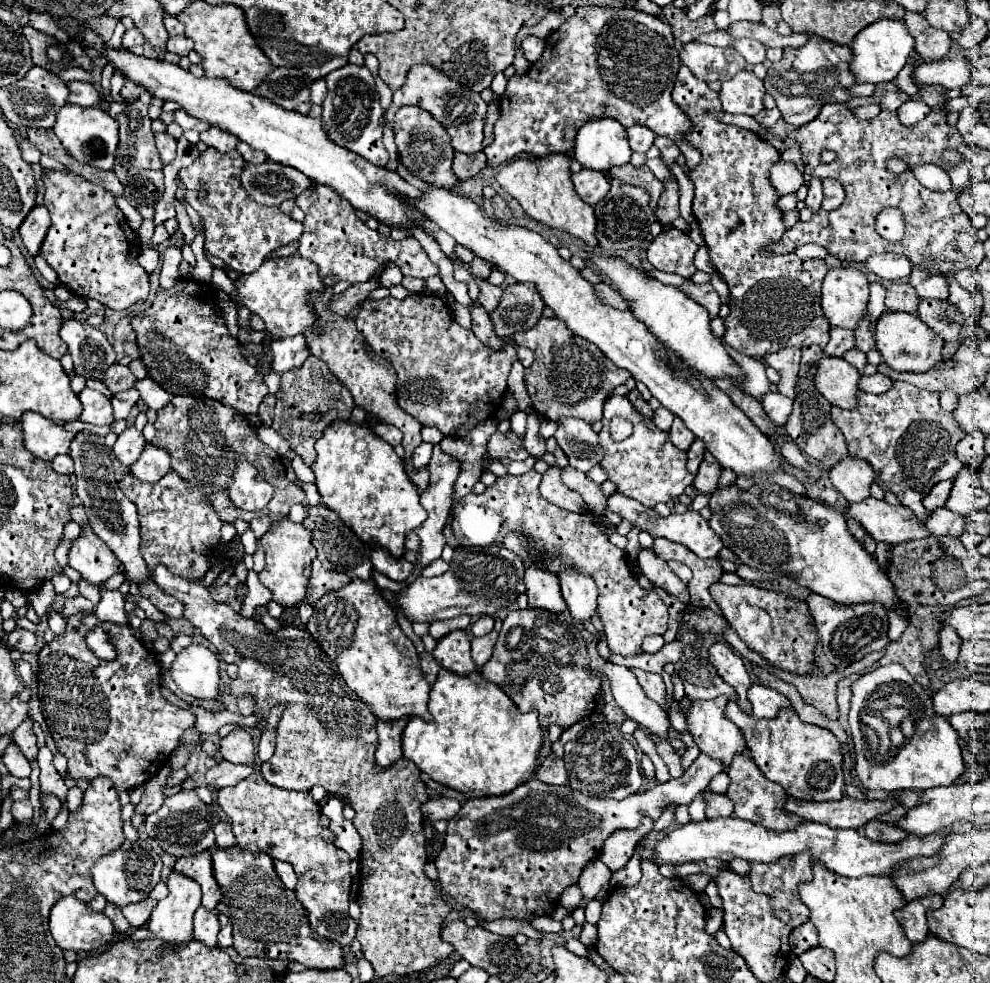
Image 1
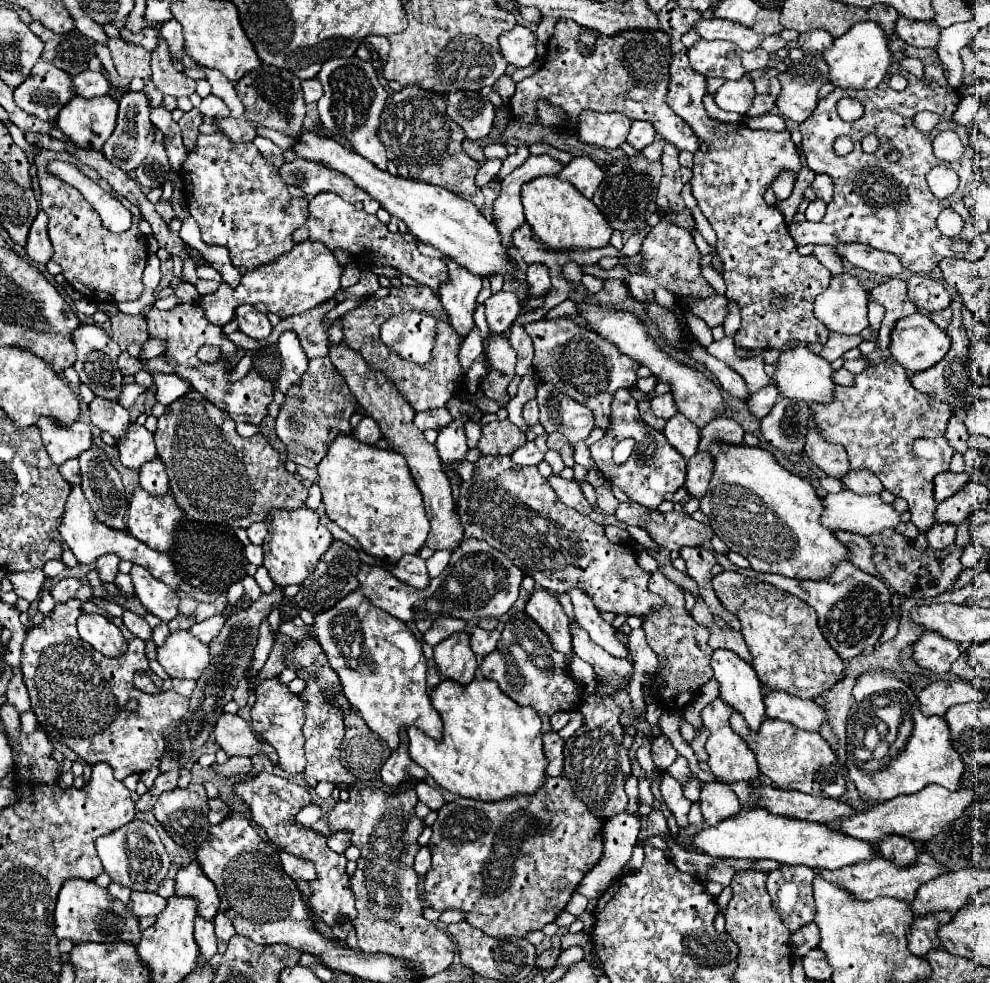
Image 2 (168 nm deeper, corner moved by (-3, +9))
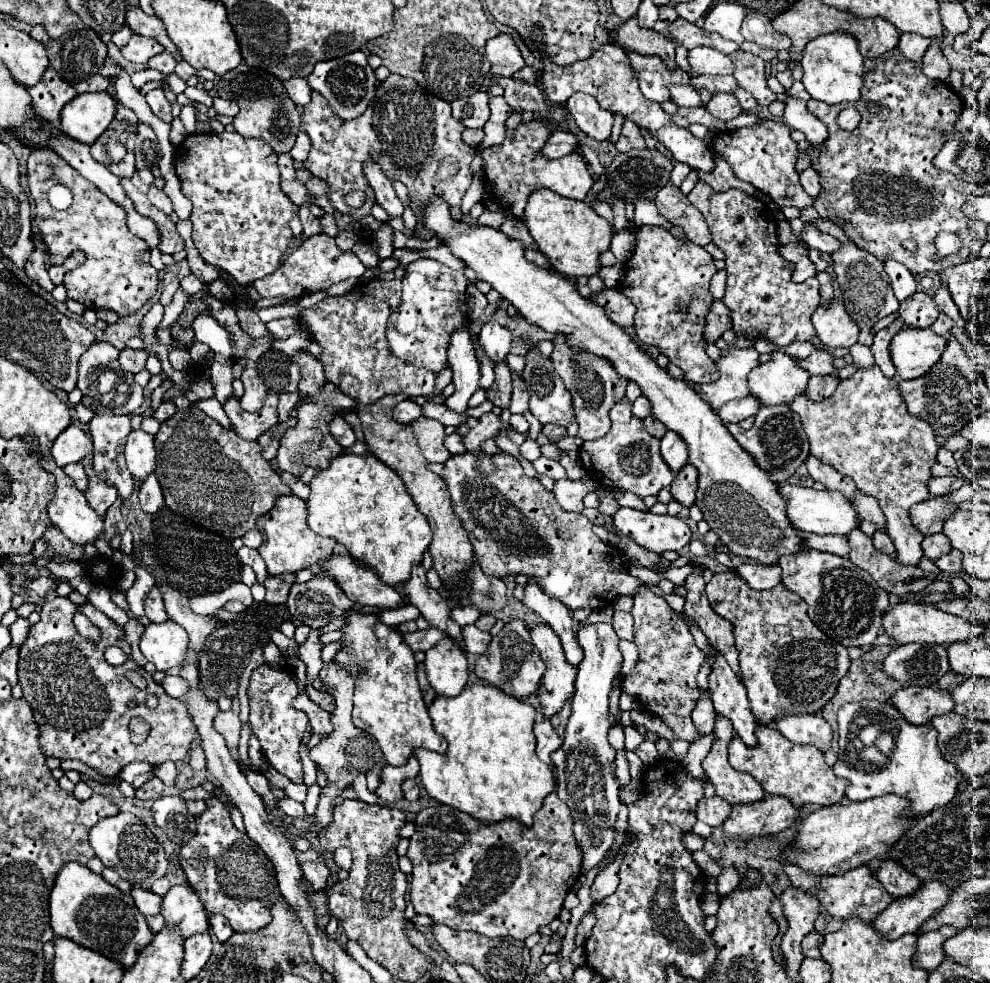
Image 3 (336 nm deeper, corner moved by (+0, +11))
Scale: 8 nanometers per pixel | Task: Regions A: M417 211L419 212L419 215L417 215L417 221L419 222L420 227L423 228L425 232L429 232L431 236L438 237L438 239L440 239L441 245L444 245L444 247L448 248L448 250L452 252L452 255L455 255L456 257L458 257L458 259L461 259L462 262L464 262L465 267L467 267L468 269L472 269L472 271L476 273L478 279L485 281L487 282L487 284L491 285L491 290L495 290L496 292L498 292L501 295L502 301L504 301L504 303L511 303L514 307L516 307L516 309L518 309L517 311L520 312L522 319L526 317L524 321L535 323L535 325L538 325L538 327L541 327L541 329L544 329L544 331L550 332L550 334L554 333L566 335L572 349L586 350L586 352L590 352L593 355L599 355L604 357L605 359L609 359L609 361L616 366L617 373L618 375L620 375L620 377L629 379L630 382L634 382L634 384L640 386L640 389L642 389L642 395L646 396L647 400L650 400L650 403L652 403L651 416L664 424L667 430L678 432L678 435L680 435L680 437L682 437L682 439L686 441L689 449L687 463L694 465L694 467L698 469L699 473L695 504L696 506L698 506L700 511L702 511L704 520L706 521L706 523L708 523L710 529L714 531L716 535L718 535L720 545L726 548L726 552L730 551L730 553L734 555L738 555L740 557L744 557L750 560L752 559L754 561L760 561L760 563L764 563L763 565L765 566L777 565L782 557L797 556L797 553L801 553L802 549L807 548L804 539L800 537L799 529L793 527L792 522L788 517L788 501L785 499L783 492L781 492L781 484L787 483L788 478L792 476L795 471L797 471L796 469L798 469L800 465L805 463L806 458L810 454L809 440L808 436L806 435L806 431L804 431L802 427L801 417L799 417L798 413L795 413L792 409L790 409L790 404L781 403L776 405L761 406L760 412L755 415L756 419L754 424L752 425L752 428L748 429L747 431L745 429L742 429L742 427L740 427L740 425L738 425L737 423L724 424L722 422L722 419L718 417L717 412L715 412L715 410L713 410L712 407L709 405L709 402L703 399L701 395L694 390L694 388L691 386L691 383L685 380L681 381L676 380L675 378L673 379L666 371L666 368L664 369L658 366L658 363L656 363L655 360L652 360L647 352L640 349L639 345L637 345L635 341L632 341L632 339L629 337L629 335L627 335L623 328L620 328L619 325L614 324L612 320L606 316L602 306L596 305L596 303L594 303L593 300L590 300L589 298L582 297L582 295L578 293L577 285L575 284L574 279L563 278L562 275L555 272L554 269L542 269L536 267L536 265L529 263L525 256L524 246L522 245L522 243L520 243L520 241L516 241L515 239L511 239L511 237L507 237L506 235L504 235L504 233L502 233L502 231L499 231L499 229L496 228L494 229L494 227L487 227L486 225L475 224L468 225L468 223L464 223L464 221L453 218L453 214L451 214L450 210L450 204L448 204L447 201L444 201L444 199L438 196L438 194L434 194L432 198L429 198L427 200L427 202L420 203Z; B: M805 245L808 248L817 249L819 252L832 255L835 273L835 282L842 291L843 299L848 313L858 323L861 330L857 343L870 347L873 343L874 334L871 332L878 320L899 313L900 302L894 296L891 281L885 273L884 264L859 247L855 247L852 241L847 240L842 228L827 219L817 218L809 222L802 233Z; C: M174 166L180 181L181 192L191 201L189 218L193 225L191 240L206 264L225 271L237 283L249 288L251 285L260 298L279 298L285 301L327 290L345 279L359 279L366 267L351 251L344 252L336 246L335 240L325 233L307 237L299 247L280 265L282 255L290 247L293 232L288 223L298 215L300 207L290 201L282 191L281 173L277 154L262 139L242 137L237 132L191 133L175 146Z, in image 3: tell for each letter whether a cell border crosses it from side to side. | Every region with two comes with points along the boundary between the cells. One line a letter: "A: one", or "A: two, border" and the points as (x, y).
A: two, border (725, 424), (724, 426), (730, 435), (751, 454), (773, 480), (780, 484)
B: two, border (809, 224), (819, 231), (832, 234), (839, 240), (841, 246), (832, 256)
C: two, border (279, 264), (272, 272), (245, 285)

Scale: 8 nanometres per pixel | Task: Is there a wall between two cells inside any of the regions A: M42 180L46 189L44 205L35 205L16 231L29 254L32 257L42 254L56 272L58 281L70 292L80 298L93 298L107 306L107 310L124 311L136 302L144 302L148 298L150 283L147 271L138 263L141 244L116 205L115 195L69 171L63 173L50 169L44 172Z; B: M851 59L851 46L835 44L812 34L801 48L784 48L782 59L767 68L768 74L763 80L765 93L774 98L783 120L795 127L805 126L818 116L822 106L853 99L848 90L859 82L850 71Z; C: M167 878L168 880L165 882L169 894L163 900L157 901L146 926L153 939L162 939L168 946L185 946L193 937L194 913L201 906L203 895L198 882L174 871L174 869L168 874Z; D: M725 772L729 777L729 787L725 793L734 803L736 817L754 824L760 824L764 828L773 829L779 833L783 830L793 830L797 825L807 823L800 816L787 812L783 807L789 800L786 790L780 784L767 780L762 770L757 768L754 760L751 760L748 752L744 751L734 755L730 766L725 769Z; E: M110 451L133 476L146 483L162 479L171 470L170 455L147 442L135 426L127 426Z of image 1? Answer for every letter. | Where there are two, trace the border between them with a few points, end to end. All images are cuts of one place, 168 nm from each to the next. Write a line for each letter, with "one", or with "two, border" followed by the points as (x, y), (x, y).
A: two, border (43, 206), (49, 214), (50, 224), (40, 244), (39, 253)
B: one
C: one
D: one
E: two, border (147, 442), (141, 453), (127, 467)

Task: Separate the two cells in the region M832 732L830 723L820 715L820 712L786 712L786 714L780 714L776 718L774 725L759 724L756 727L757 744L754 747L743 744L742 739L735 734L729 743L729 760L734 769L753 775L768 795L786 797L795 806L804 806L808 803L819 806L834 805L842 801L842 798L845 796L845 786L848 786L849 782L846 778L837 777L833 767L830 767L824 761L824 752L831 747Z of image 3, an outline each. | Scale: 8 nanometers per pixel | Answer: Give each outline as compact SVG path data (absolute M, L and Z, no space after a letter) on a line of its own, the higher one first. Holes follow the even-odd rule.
M790 713L780 714L774 722L775 728L783 737L793 743L814 745L826 752L831 747L833 730L830 723L817 713Z
M759 724L755 735L757 744L749 747L735 734L729 743L729 760L734 769L753 775L766 794L786 797L795 806L808 803L829 806L842 801L845 786L848 786L849 782L846 778L835 775L833 767L824 761L824 752L821 749L814 745L793 743L771 724Z

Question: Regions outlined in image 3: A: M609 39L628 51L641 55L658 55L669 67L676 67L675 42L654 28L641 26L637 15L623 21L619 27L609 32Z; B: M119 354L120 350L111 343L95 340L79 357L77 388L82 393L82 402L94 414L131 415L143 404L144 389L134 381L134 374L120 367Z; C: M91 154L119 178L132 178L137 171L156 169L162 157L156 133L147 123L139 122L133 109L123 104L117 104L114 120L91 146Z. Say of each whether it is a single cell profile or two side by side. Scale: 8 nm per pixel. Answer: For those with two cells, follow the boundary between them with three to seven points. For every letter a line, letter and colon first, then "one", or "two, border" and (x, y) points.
A: one
B: one
C: two, border (139, 122), (136, 129), (134, 148), (134, 165), (137, 170)

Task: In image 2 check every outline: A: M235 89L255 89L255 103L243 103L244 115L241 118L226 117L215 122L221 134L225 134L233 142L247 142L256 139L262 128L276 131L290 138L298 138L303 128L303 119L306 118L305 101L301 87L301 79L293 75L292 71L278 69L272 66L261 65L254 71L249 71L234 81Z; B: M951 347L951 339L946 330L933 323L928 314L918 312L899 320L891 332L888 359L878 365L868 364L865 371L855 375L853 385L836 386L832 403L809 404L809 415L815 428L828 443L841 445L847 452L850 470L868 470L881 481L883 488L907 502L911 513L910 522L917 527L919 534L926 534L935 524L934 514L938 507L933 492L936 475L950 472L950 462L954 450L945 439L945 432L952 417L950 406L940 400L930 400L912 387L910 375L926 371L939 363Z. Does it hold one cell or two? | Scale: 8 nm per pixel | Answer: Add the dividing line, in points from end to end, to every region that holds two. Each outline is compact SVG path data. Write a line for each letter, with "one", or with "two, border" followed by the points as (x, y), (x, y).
A: one
B: two, border (889, 357), (894, 359), (909, 375)

